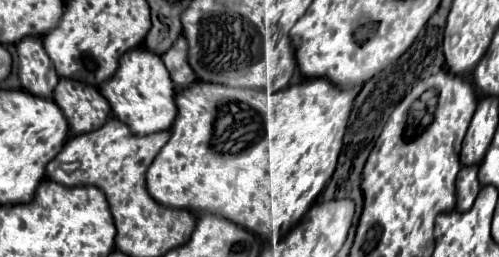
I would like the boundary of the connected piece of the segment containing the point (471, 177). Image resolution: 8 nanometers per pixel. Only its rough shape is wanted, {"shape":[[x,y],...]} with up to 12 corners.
{"shape":[[478,166],[456,180],[456,210],[468,212],[480,192]]}

